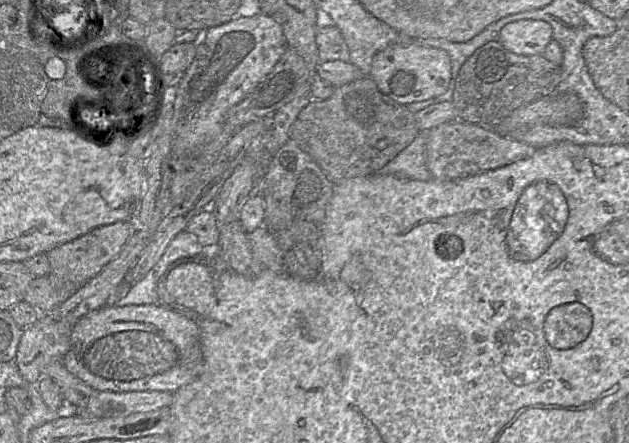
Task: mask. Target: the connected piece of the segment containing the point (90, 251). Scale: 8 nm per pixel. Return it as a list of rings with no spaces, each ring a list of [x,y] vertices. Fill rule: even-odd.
[[[119,221],[99,226],[75,240],[61,244],[46,253],[50,264],[49,275],[84,285],[120,253],[130,235],[131,222]]]

